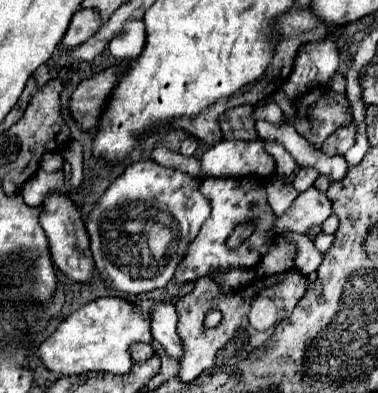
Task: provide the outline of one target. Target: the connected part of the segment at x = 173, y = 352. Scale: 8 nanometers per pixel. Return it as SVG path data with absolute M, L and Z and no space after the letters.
M158 304L152 312L152 336L156 342L160 342L160 346L164 348L166 356L174 362L180 362L180 356L184 354L184 346L182 340L176 332L176 324L178 324L178 316L174 310L174 304Z

